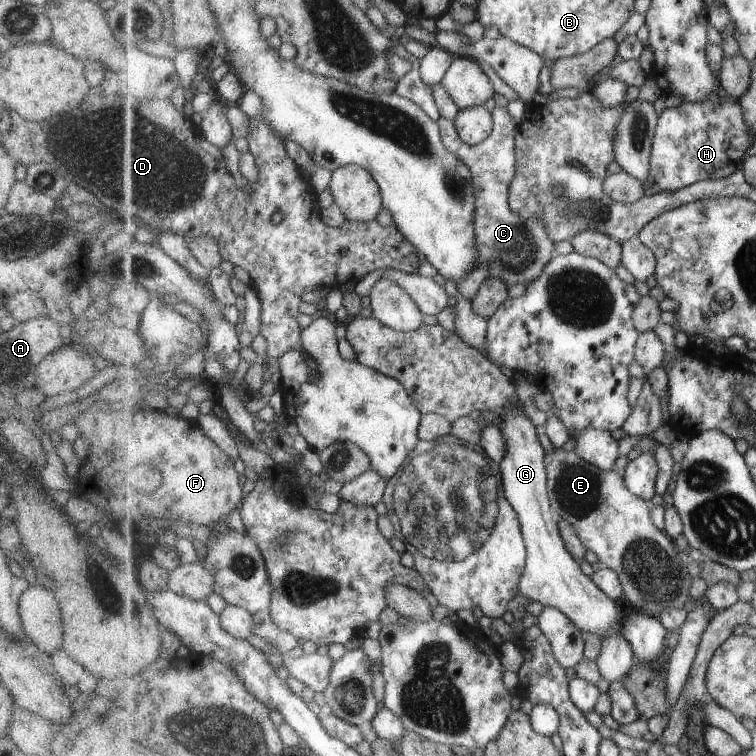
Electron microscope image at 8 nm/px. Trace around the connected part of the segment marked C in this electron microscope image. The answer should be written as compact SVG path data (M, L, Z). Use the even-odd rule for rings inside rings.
M495 106L492 110L494 128L491 136L481 144L469 146L458 133L454 121L439 118L442 142L449 152L457 154L473 174L477 208L475 208L475 240L479 246L477 265L487 264L488 276L501 276L507 286L522 284L525 287L541 276L547 262L555 256L555 243L551 240L545 222L539 218L522 220L511 208L509 192L517 169L515 130L517 123L507 111L507 106Z

